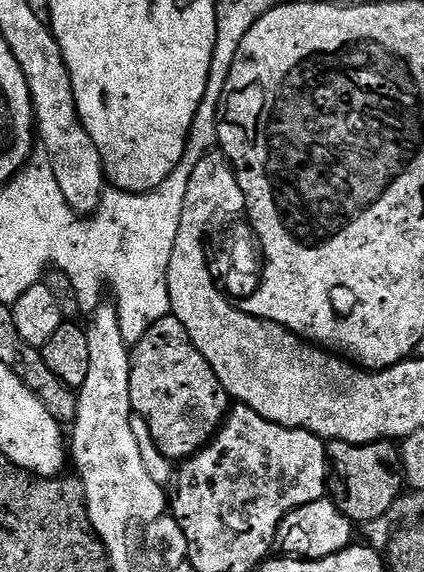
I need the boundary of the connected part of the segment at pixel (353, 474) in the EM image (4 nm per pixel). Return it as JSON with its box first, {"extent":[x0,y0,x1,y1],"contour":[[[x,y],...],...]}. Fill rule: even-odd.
{"extent":[327,440,405,526],"contour":[[[333,440],[327,444],[329,499],[356,525],[366,526],[384,519],[404,495],[405,481],[400,445],[389,440],[350,444]]]}

